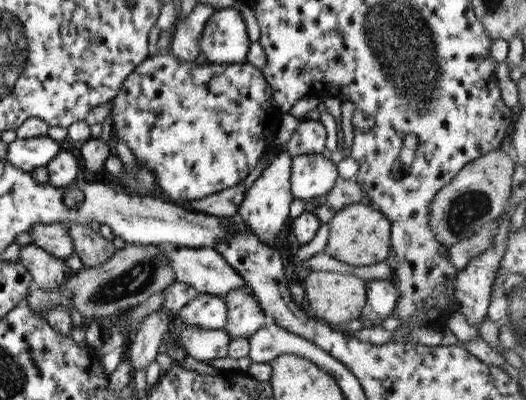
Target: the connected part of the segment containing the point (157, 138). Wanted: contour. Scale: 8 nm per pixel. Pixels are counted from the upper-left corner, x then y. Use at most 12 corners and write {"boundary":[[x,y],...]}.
{"boundary":[[150,55],[114,142],[182,208],[273,149],[259,68]]}

